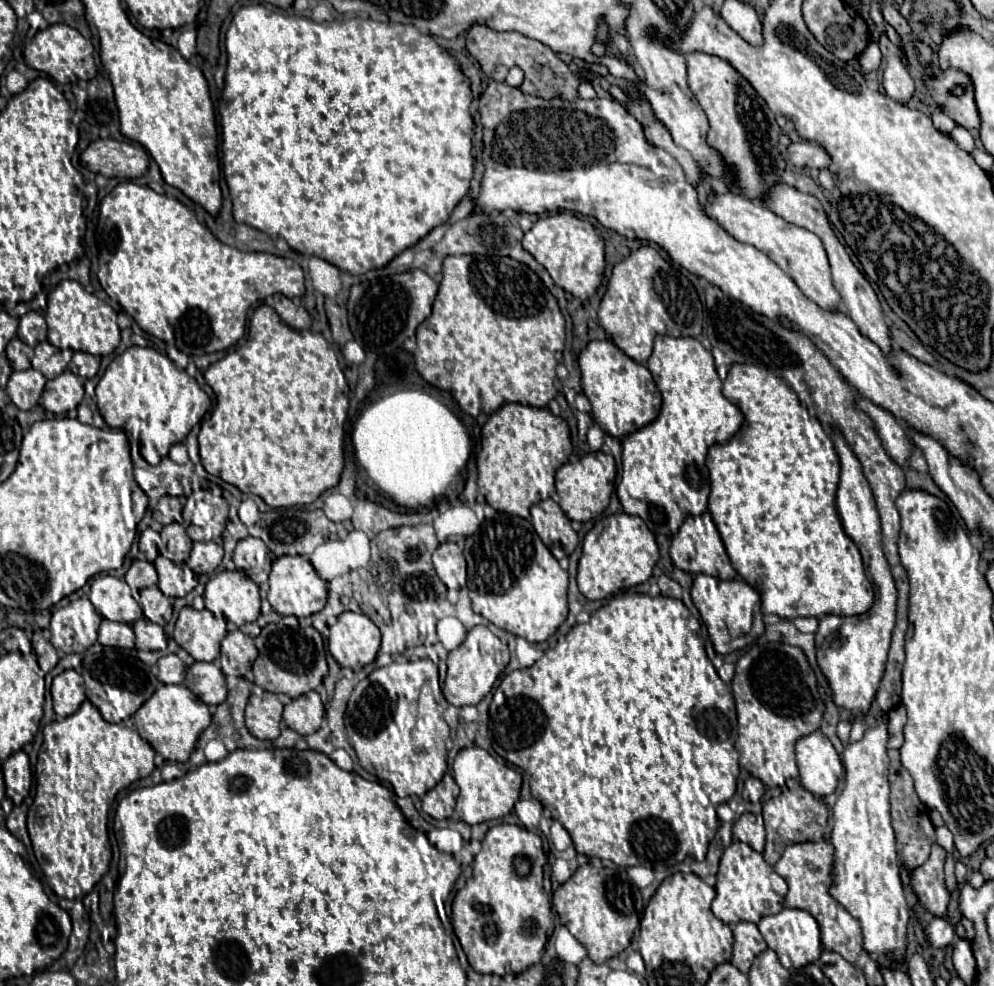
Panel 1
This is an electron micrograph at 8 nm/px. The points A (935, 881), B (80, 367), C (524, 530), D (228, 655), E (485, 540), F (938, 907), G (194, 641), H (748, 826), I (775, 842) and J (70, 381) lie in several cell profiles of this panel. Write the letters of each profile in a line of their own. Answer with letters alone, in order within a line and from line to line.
A F
B
C E
D
G
H
I
J

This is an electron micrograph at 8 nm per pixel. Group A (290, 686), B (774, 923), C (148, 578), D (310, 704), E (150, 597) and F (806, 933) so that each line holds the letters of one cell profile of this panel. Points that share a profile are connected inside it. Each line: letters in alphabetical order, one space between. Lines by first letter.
A
B F
C
D
E

